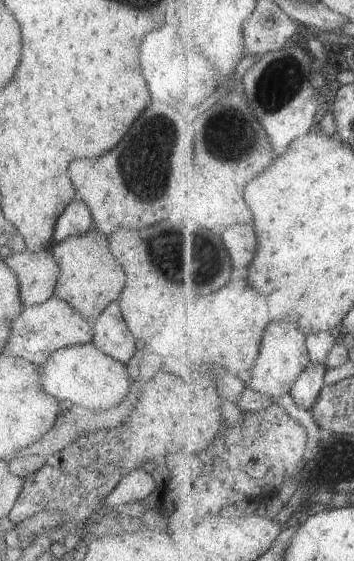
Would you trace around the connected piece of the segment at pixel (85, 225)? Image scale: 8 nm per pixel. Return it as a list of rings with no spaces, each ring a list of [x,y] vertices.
[[[78,198],[67,204],[54,225],[53,243],[69,236],[78,236],[94,227],[89,208]]]

